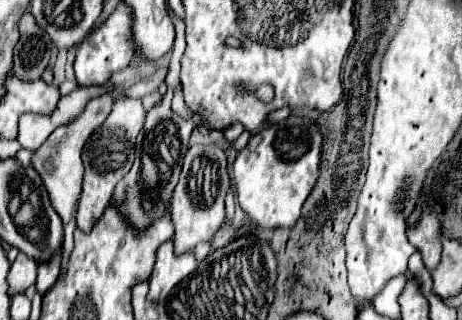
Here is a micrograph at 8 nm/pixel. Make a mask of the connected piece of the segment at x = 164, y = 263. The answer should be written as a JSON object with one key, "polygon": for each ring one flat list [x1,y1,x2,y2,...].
{"polygon":[[165,241,157,249,155,267,149,277,149,299,165,299,181,279,185,279,189,273,195,271,195,267,197,261,191,251,175,255,173,241]]}

